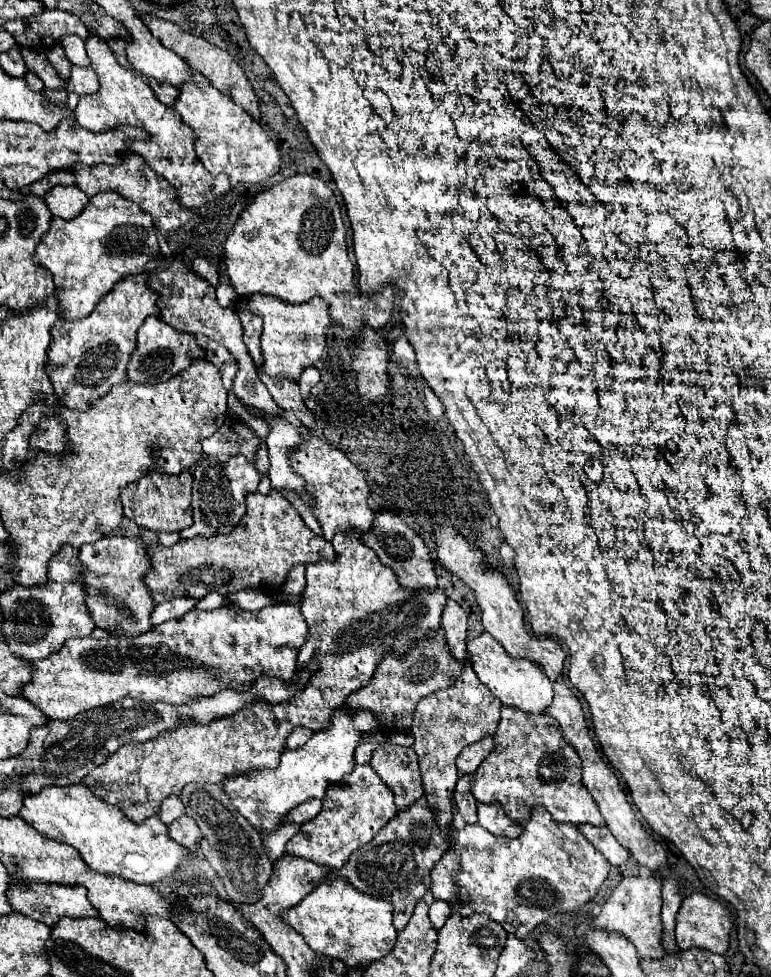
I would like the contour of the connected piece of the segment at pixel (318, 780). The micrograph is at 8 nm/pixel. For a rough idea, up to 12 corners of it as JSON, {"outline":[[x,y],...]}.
{"outline":[[344,705],[276,769],[222,783],[236,811],[270,833],[288,809],[324,799],[380,731]]}

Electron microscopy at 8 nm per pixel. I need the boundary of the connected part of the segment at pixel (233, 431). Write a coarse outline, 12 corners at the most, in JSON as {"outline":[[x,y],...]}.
{"outline":[[228,417],[204,439],[204,453],[218,461],[244,455],[256,463],[262,439]]}

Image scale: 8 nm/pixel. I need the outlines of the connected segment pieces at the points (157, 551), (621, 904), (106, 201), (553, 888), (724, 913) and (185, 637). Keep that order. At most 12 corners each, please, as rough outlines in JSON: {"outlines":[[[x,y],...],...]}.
{"outlines":[[[252,493],[222,537],[146,553],[156,603],[278,591],[332,561],[280,493]],[[626,877],[594,929],[624,935],[640,959],[664,957],[662,881]],[[118,193],[54,217],[36,261],[60,317],[88,317],[158,257],[154,223]],[[576,825],[458,829],[434,899],[518,939],[608,877]],[[704,893],[684,899],[676,919],[682,951],[726,955],[728,909]],[[290,603],[192,609],[32,663],[50,719],[290,681]]]}

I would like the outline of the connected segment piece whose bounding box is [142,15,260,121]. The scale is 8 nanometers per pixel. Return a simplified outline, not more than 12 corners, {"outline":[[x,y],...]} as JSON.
{"outline":[[144,15],[166,49],[218,89],[230,91],[254,121],[258,97],[228,51]]}

